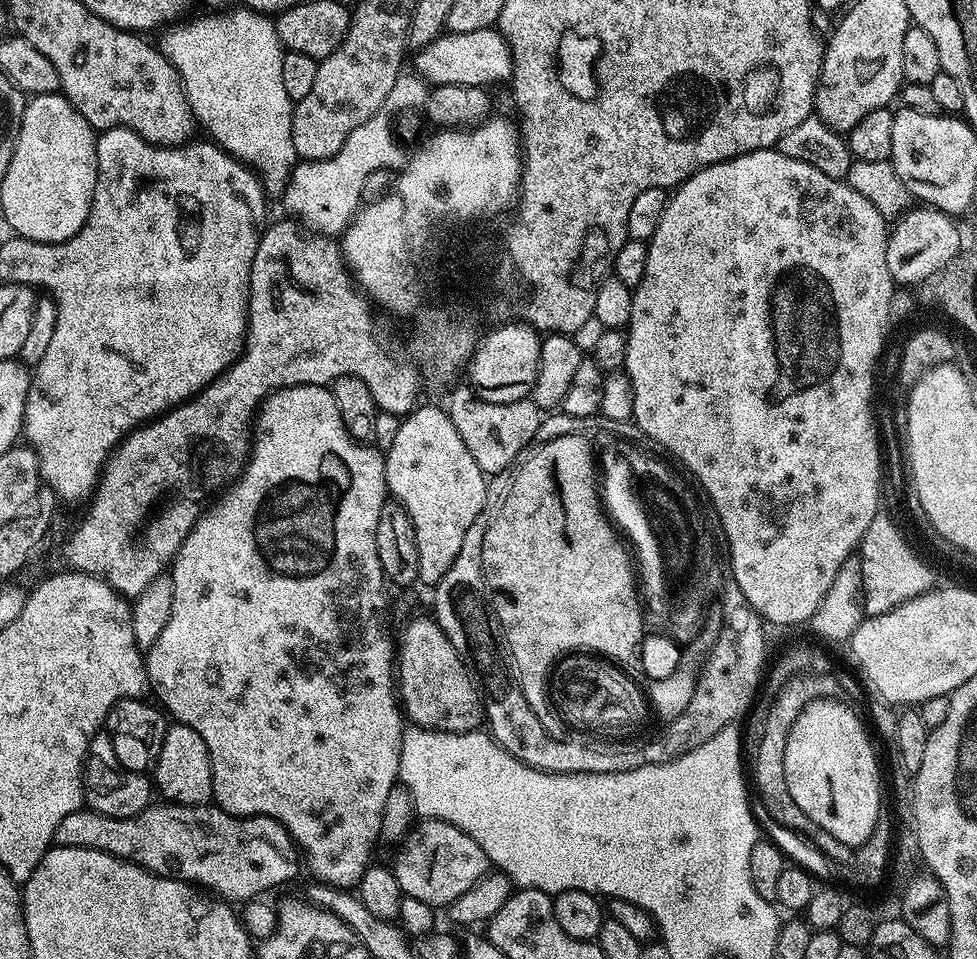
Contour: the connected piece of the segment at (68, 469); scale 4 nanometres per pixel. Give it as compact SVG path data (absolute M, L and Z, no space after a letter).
M105 128L97 135L96 138L96 185L94 186L94 194L92 195L92 209L86 218L86 222L82 226L82 230L78 234L74 234L74 238L70 238L61 244L44 244L41 248L28 248L28 285L38 286L42 284L43 289L49 290L54 297L58 306L58 326L54 330L54 338L50 341L50 347L46 349L46 354L34 366L34 371L30 376L28 386L28 401L24 407L24 427L23 435L36 451L36 456L40 459L40 474L45 485L49 484L51 491L57 497L72 500L75 496L87 497L89 493L95 489L96 481L100 479L101 471L104 467L104 461L108 459L113 448L132 431L133 428L140 427L145 422L151 422L157 416L168 411L169 408L175 408L177 404L183 404L185 400L195 397L197 392L201 392L204 387L212 380L216 379L222 373L228 371L228 367L233 364L241 352L246 348L246 333L248 331L248 291L250 290L250 270L254 262L254 254L258 250L258 242L260 234L265 227L264 220L264 200L266 201L266 193L261 177L248 164L241 162L230 153L224 151L219 144L215 142L207 142L208 144L192 144L193 142L185 142L179 146L161 146L159 144L151 144L149 140L144 140L132 128Z

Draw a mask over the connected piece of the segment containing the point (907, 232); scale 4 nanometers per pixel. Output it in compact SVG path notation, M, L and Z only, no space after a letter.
M931 206L916 207L920 208L913 207L905 211L888 234L886 266L890 266L890 274L897 284L915 280L923 273L928 275L937 265L943 264L956 250L956 238L961 233L961 229L956 226L957 221L948 213Z

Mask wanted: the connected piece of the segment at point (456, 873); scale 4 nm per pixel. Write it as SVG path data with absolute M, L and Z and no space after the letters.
M431 818L421 819L419 823L404 836L399 845L400 853L394 863L398 886L403 895L418 898L418 902L451 906L459 896L466 894L466 890L470 890L470 886L474 886L474 882L478 882L478 878L489 871L488 859L478 842L474 842L474 838L453 824Z

